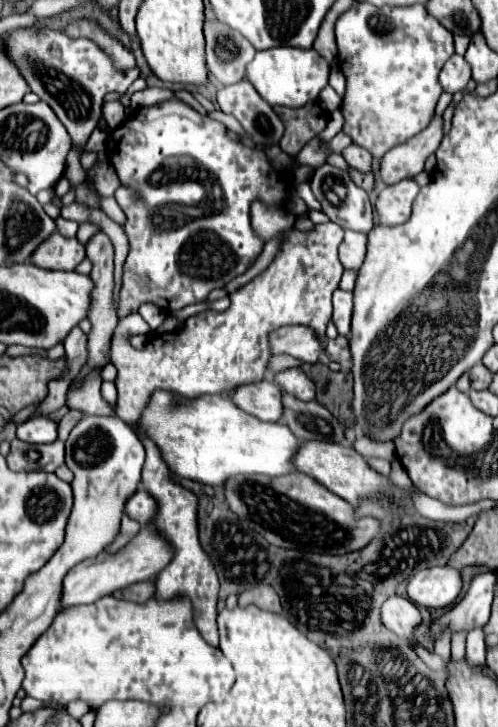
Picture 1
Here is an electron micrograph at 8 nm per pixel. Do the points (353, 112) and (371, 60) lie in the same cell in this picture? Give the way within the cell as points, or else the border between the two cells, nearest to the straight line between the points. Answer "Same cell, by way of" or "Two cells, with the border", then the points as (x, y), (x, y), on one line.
Same cell, by way of (361, 96), (371, 91), (373, 78)

